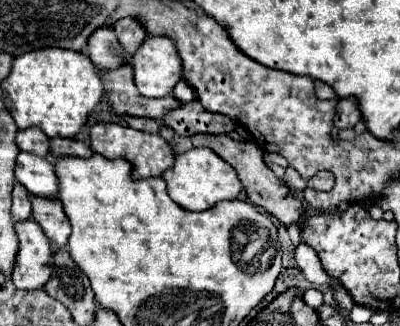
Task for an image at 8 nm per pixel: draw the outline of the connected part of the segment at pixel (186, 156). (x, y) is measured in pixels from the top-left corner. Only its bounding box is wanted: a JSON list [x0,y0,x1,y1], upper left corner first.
[162,149,242,211]

